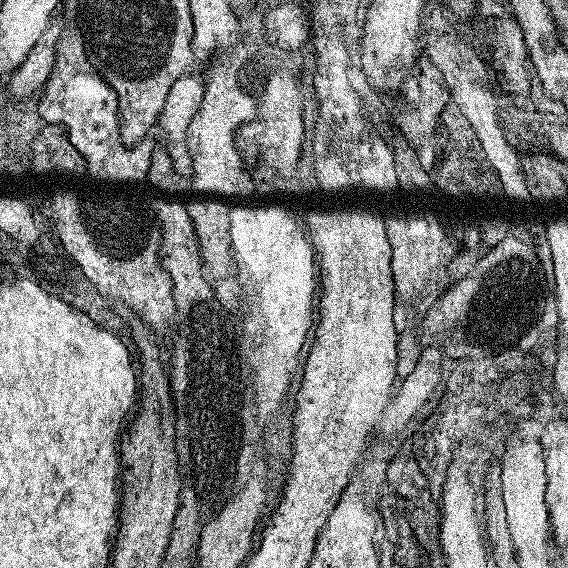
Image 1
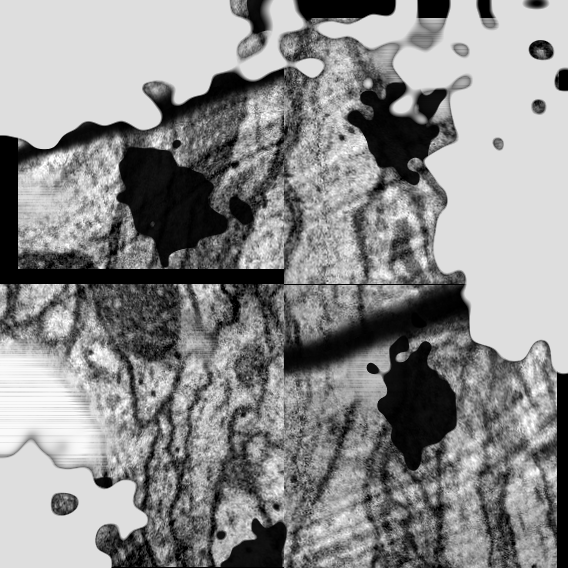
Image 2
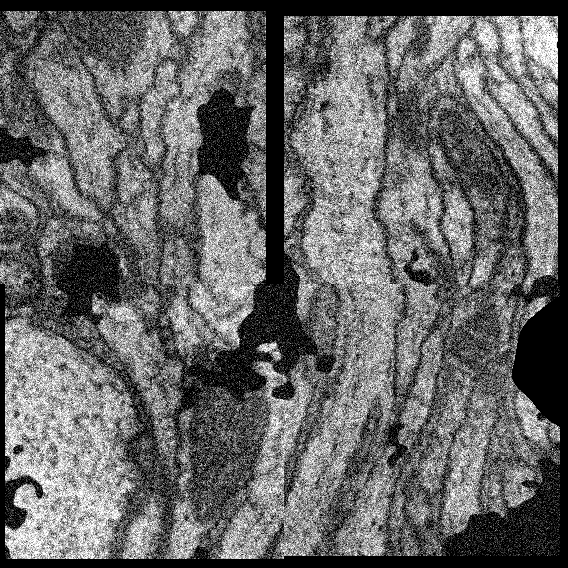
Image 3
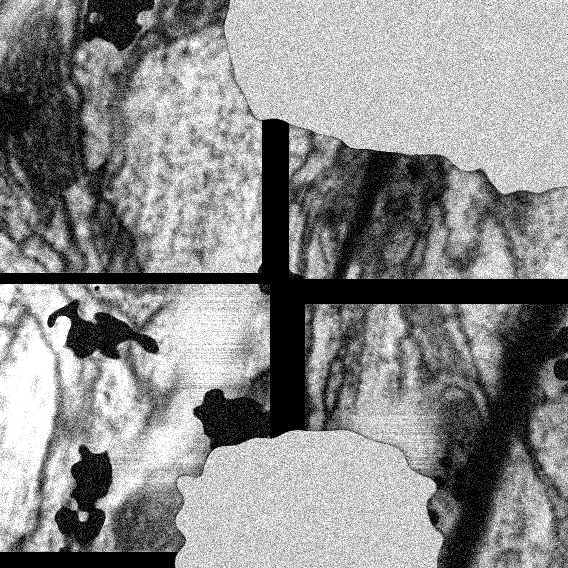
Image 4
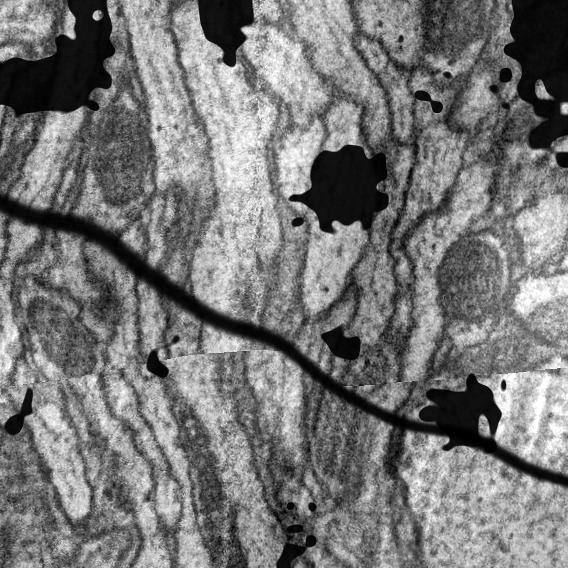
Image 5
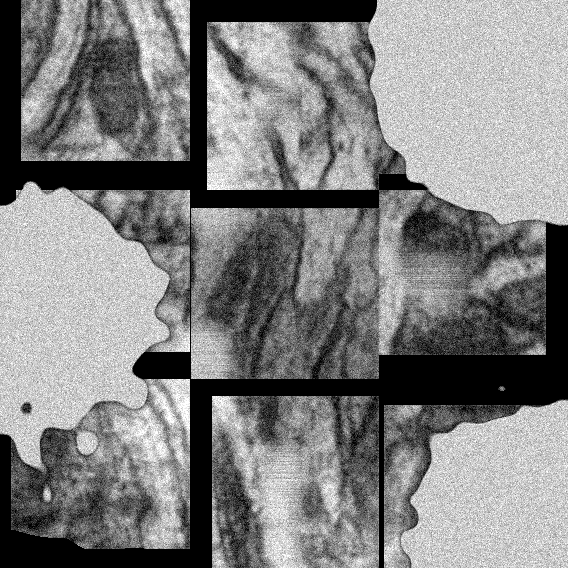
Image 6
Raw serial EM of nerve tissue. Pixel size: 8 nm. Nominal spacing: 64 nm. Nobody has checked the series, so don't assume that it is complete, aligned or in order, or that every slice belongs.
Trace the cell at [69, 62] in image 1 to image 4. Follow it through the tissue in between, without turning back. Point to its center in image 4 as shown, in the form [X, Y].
[171, 341]

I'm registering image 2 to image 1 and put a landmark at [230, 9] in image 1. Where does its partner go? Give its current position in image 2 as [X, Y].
[228, 295]

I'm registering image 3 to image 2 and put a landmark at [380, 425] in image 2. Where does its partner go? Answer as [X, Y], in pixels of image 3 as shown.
[406, 434]

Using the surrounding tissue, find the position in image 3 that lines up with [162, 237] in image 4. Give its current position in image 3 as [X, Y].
[100, 528]

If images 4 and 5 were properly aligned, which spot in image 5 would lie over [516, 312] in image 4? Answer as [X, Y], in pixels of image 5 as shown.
[174, 22]

